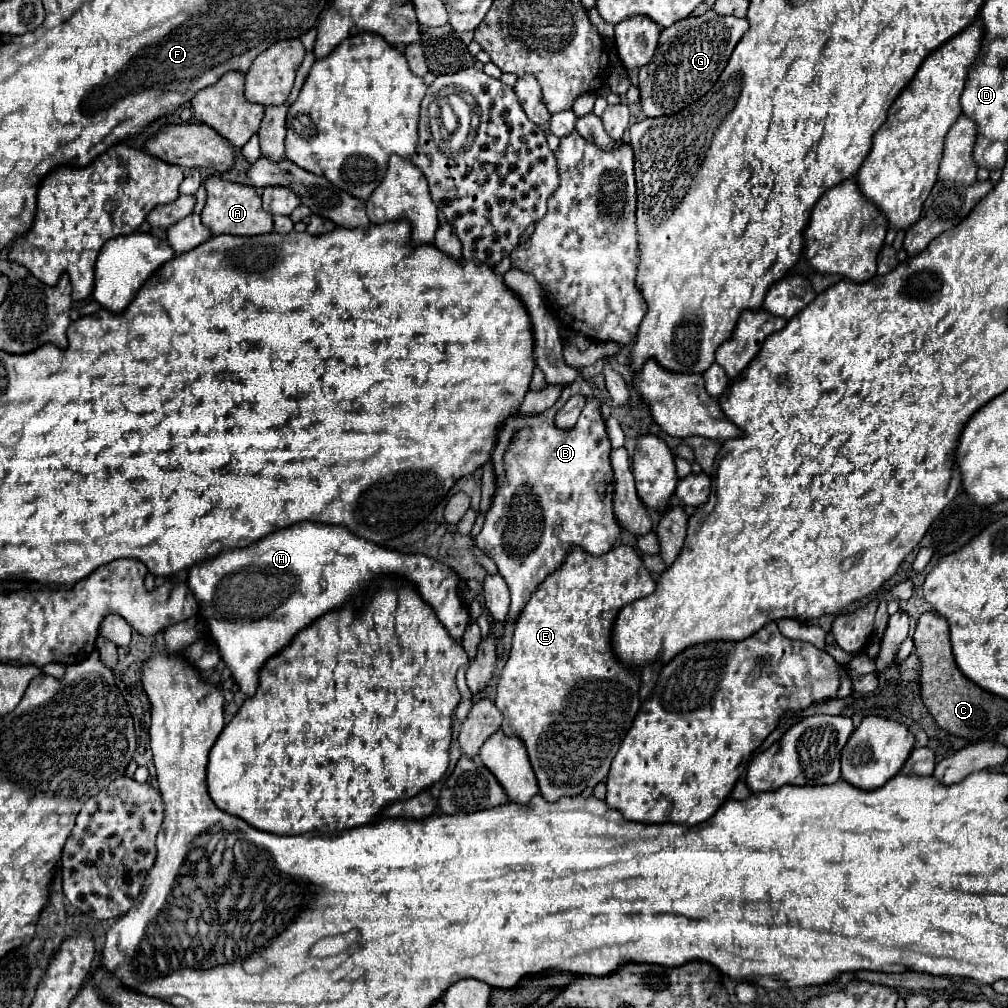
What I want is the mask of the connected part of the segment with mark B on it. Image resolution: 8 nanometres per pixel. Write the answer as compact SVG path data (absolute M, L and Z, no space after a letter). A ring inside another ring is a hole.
M577 378L573 384L563 386L559 400L551 406L551 418L549 418L545 412L533 414L533 416L513 414L513 416L509 416L509 418L505 420L505 424L501 424L501 428L497 430L497 442L495 442L495 448L493 448L493 452L491 452L491 464L493 464L493 470L495 470L497 488L495 488L495 494L493 494L493 498L491 498L491 506L489 506L489 510L487 510L487 514L485 514L483 530L477 534L475 542L477 542L479 550L483 550L485 554L489 554L489 556L493 558L493 562L497 564L499 574L505 578L505 582L507 582L507 586L509 586L509 592L511 592L511 606L509 606L509 614L507 614L507 618L505 618L505 622L503 622L505 628L511 626L511 624L515 622L515 618L519 618L521 610L523 610L525 604L527 604L527 598L535 592L535 588L537 588L557 566L561 566L561 562L565 560L565 552L567 552L571 546L581 546L581 548L587 550L589 554L605 554L605 552L609 552L609 550L613 548L615 540L619 538L621 526L619 526L619 522L617 522L617 518L615 518L615 514L613 514L615 478L613 478L613 470L611 470L611 464L609 464L609 454L611 454L611 442L609 442L609 438L607 438L605 422L603 422L603 418L601 418L601 414L599 414L599 402L597 402L597 398L593 398L593 390L591 390L589 382L583 380L583 378ZM575 394L587 396L587 404L585 404L585 408L583 408L583 412L581 412L577 424L575 424L573 428L563 430L563 428L555 426L555 414L557 414L557 412L563 408L563 404L565 404L571 396L575 396Z

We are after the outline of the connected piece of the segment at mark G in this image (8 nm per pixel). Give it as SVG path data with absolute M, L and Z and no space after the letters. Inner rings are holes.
M713 10L701 16L689 16L677 24L663 28L657 50L649 64L639 70L641 106L647 118L675 114L697 102L715 84L723 72L735 44L749 28L745 18L721 16ZM715 16L715 18L713 18Z

